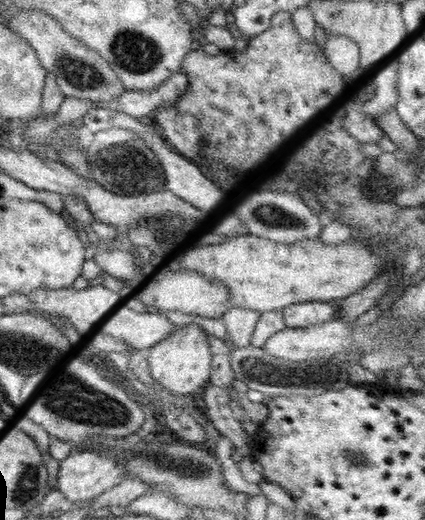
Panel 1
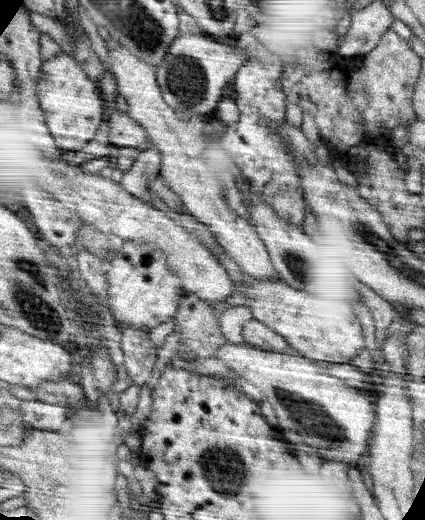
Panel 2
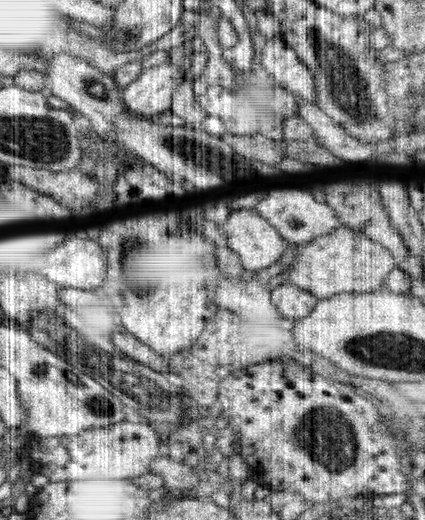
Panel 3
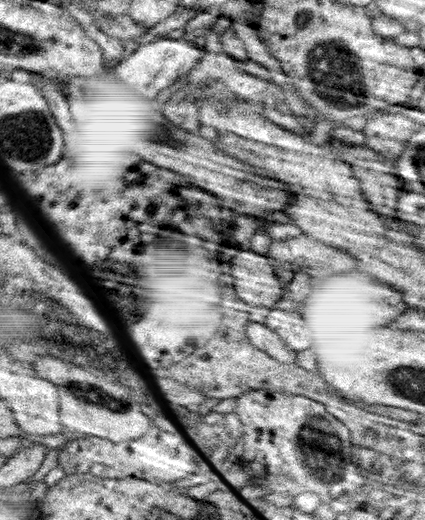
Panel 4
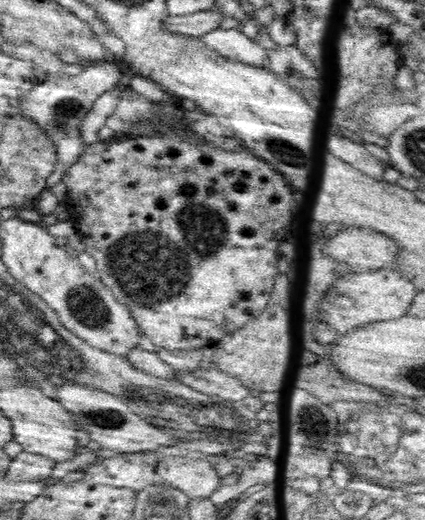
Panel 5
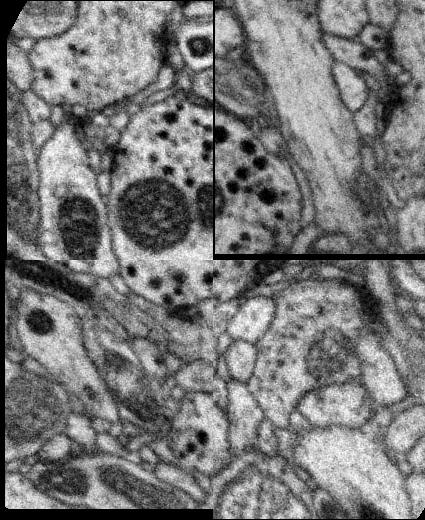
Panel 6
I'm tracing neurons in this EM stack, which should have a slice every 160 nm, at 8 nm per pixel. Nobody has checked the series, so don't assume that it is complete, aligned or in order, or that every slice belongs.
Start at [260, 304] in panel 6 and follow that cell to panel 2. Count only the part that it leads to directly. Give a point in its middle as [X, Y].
[182, 145]

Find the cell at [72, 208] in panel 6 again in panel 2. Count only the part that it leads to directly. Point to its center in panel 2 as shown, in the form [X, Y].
[74, 110]

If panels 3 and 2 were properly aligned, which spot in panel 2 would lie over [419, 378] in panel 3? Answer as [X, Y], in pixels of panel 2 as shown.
[341, 466]

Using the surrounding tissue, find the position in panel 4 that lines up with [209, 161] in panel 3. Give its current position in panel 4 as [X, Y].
[192, 147]

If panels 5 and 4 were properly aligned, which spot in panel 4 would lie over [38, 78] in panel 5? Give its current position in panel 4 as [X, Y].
[12, 87]

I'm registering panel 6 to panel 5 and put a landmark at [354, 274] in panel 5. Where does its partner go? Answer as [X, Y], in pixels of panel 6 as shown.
[333, 360]

